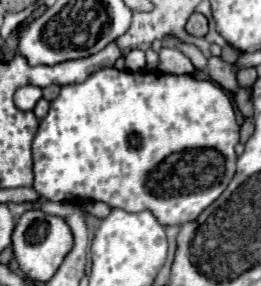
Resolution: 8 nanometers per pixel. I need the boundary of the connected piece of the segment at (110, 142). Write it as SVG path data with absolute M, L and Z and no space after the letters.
M102 68L100 72L88 76L82 84L64 86L58 98L50 104L48 116L40 122L40 128L34 136L32 154L34 154L34 190L52 202L88 202L100 200L106 202L110 208L124 208L126 212L142 212L144 208L150 210L162 226L170 224L186 224L196 220L196 216L208 208L230 184L236 172L236 152L234 146L238 144L238 122L234 116L234 108L226 90L222 90L212 80L196 80L192 76L176 76L176 74L160 74L160 72L126 72L118 68Z

